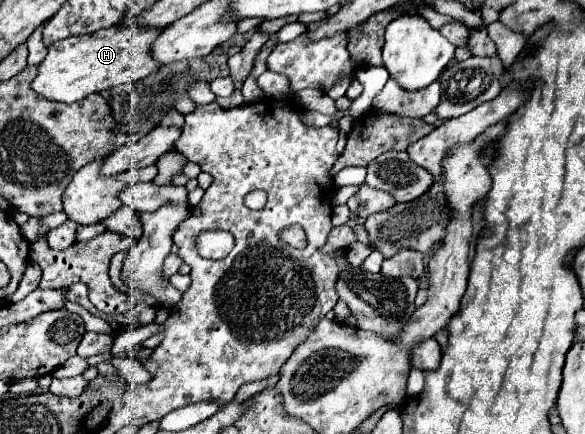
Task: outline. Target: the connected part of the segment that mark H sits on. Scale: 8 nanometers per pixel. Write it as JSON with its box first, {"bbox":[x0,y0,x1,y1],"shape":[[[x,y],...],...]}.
{"bbox":[31,27,161,103],"shape":[[[109,27],[89,35],[75,35],[57,41],[49,47],[45,59],[39,63],[37,75],[31,81],[31,89],[47,101],[75,103],[103,89],[125,85],[129,81],[137,83],[159,69],[153,57],[149,57],[149,41],[153,41],[157,33],[161,31],[131,31],[127,27]]]}

